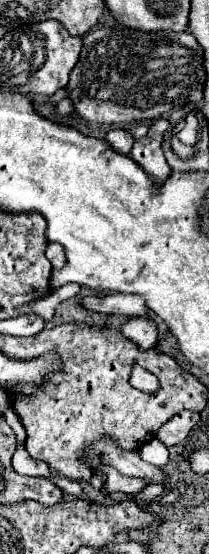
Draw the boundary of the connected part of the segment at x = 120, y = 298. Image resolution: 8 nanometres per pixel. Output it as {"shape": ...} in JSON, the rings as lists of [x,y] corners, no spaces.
{"shape":[[[108,294],[104,298],[82,296],[80,304],[90,312],[100,312],[100,314],[146,316],[146,312],[148,312],[146,302],[140,296],[134,296],[134,294]]]}

